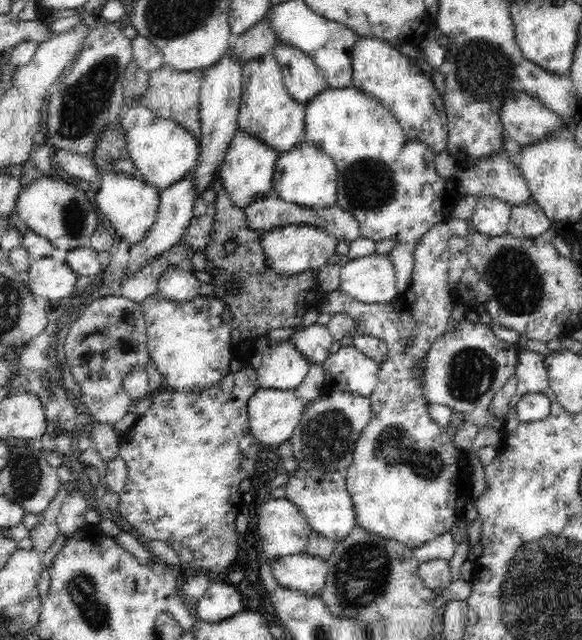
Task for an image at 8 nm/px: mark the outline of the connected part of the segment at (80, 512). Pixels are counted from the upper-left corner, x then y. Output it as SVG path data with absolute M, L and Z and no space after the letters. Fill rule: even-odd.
M73 491L71 495L67 495L57 516L59 534L69 537L87 525L85 523L87 509L89 509L87 501L80 491Z

